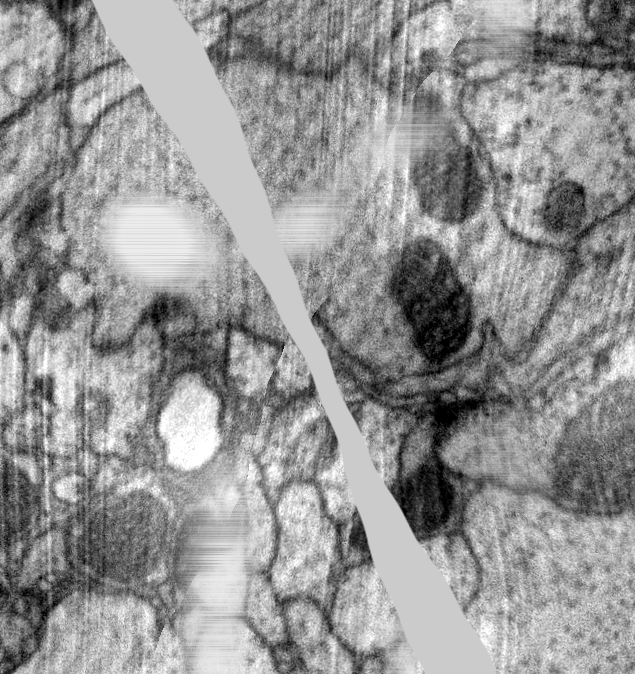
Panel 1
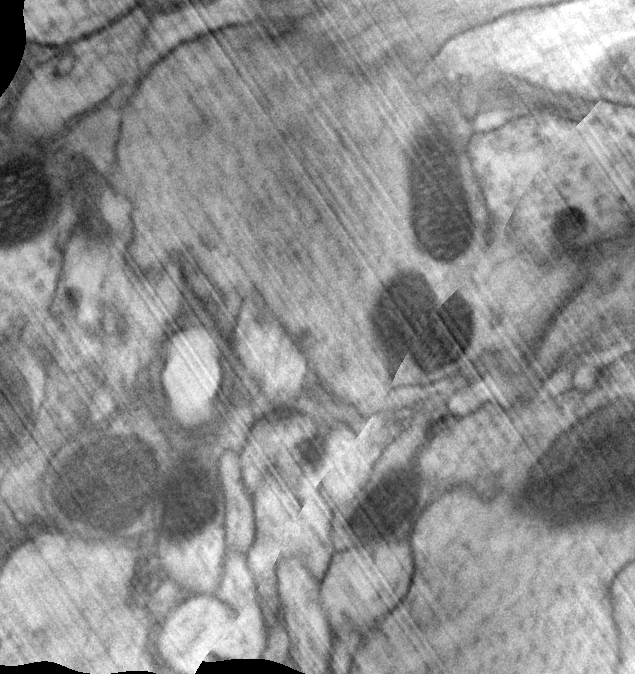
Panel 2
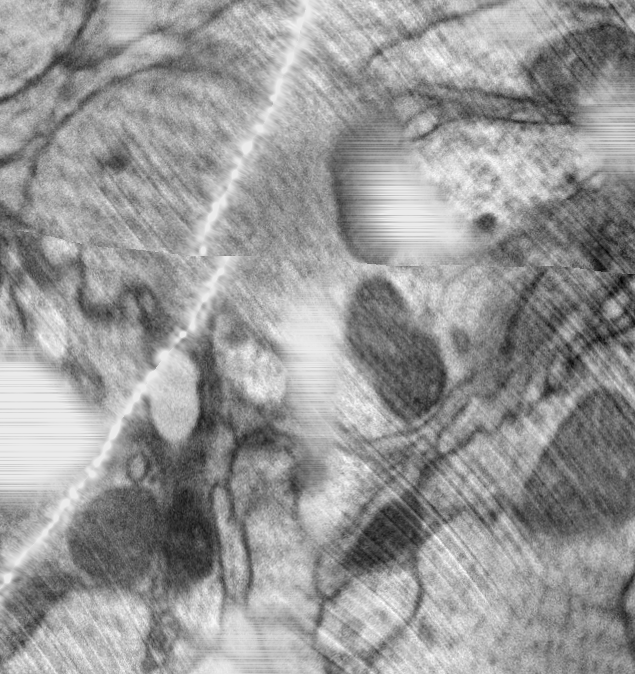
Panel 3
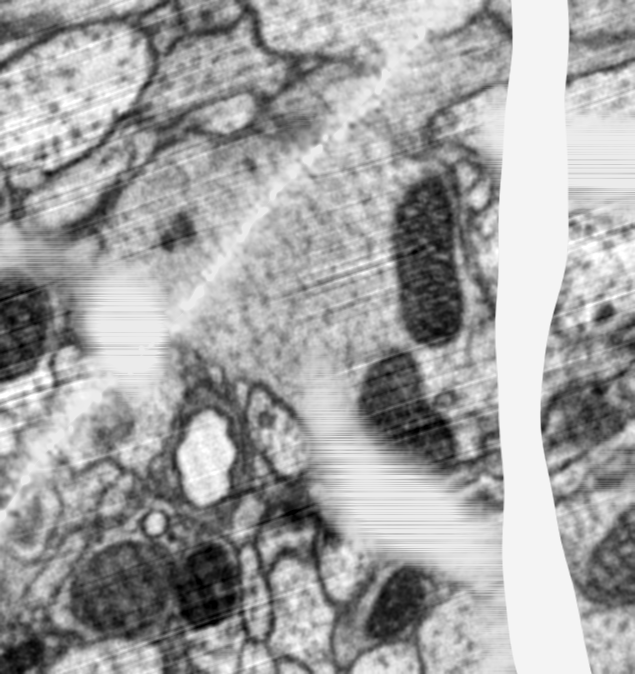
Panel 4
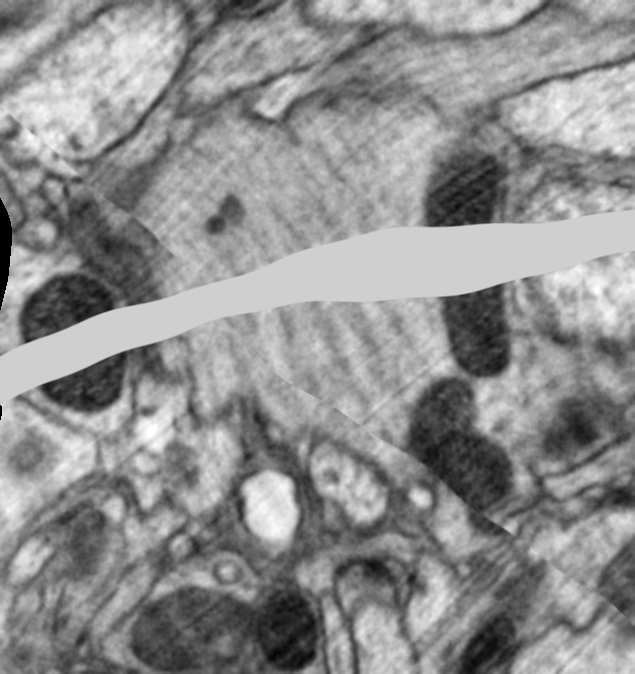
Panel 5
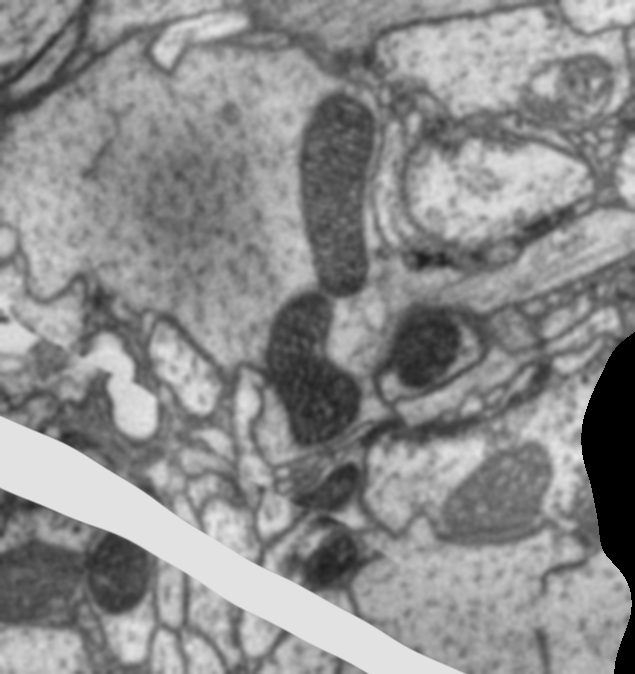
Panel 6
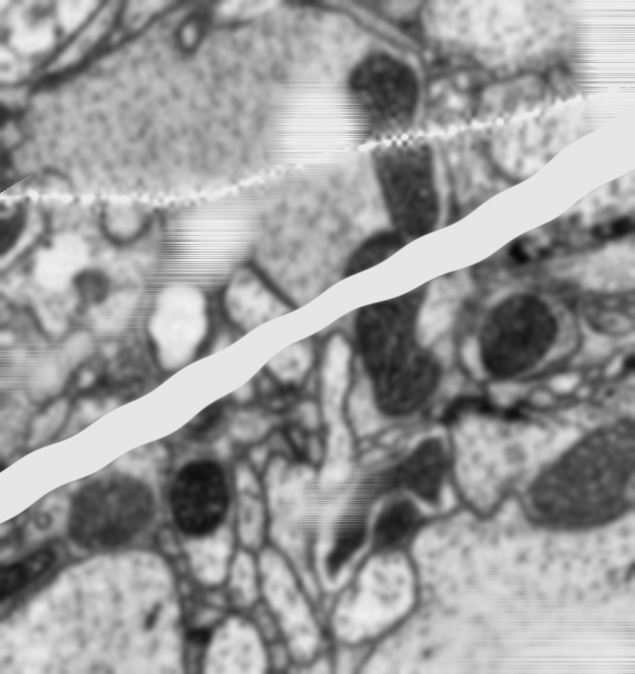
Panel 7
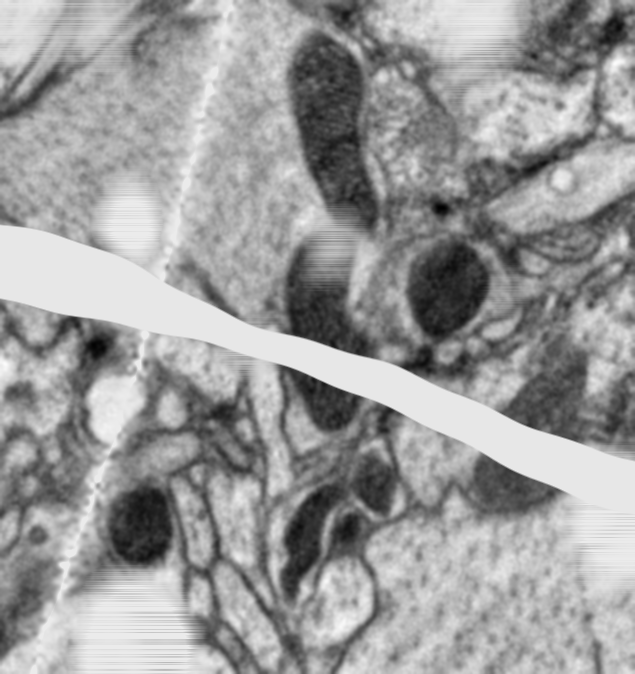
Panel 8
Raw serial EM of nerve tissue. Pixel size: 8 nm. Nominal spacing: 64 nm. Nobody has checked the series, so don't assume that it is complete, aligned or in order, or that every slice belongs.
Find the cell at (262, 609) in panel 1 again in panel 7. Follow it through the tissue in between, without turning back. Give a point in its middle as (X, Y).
(242, 586)

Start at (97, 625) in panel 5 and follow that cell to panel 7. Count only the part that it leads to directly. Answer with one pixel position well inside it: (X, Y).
(45, 426)

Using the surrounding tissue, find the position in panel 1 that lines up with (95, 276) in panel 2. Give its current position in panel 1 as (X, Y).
(62, 358)

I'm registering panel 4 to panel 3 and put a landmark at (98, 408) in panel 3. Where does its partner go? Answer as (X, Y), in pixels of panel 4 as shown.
(124, 446)

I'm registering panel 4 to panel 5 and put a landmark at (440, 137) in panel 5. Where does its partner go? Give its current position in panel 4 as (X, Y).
(396, 154)

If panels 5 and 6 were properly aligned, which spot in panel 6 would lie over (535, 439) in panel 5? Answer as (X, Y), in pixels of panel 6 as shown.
(390, 363)

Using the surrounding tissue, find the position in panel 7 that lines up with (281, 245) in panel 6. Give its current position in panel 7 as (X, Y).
(354, 198)

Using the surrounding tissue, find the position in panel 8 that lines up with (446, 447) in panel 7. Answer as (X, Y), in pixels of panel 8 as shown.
(388, 455)

